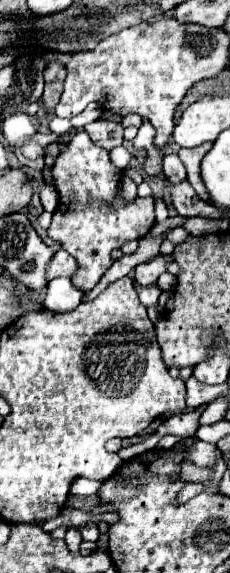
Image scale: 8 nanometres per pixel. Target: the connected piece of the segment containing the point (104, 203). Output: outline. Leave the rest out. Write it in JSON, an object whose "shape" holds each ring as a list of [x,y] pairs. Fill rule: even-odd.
{"shape":[[[76,130],[66,152],[58,154],[52,176],[60,194],[60,206],[54,212],[48,236],[78,260],[80,270],[72,282],[82,292],[88,292],[112,266],[110,254],[114,248],[120,248],[126,240],[140,240],[150,232],[154,226],[154,198],[124,202],[118,196],[122,170],[110,162],[108,152],[96,146],[84,130]]]}

